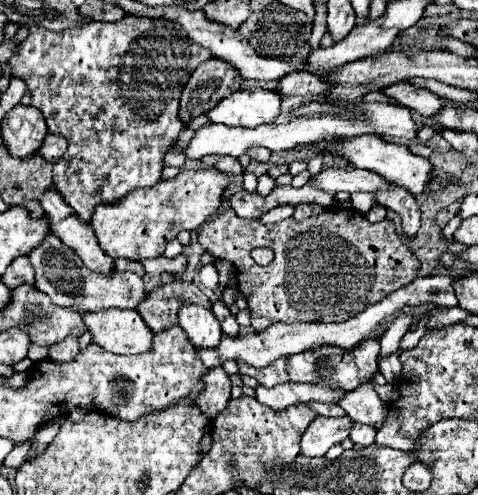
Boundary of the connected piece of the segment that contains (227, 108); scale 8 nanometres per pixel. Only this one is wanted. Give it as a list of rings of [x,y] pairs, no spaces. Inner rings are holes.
[[[244,89],[224,97],[206,115],[214,123],[228,127],[254,129],[264,123],[272,123],[280,115],[280,97],[274,91],[264,89]]]

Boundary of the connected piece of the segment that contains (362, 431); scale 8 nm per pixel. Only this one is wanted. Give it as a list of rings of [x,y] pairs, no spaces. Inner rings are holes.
[[[354,423],[352,433],[350,433],[350,439],[352,439],[352,443],[354,443],[354,445],[368,447],[368,445],[372,445],[372,443],[374,443],[374,437],[376,437],[376,429],[374,429],[374,427]]]

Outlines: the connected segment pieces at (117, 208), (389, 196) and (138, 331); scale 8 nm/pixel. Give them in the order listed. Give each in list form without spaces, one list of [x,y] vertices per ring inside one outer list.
[[[216,169],[184,171],[152,189],[136,189],[116,205],[100,205],[94,211],[90,225],[100,247],[114,259],[144,261],[150,257],[160,257],[166,243],[176,239],[182,229],[194,231],[218,211],[228,183],[228,175]]]
[[[392,187],[392,191],[384,191],[384,195],[376,195],[376,199],[384,207],[396,211],[402,217],[402,231],[406,237],[416,239],[420,229],[420,207],[414,195],[404,187]]]
[[[96,311],[92,315],[84,315],[84,323],[92,335],[92,341],[102,349],[116,355],[140,355],[152,349],[152,329],[140,319],[138,311]]]

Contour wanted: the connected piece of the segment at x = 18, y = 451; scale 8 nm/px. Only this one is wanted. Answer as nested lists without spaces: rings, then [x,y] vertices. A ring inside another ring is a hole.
[[[30,441],[24,443],[24,445],[20,445],[20,447],[14,447],[14,449],[6,455],[4,465],[6,465],[6,467],[14,467],[14,469],[18,469],[18,467],[22,465],[22,461],[24,461],[24,457],[26,457],[28,451],[30,451]]]

